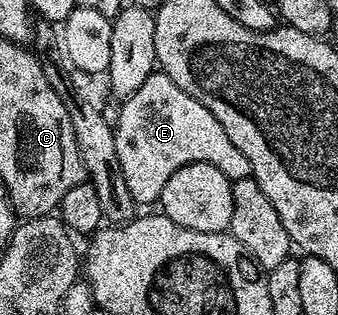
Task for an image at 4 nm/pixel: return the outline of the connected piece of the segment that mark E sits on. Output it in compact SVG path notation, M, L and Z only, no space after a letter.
M162 70L152 72L133 95L120 104L123 105L119 108L119 121L113 124L117 158L121 158L121 174L125 174L125 186L129 186L136 205L154 205L161 190L165 190L165 182L169 182L181 166L212 164L233 182L250 177L249 158L229 142L229 134L225 134L221 122Z

